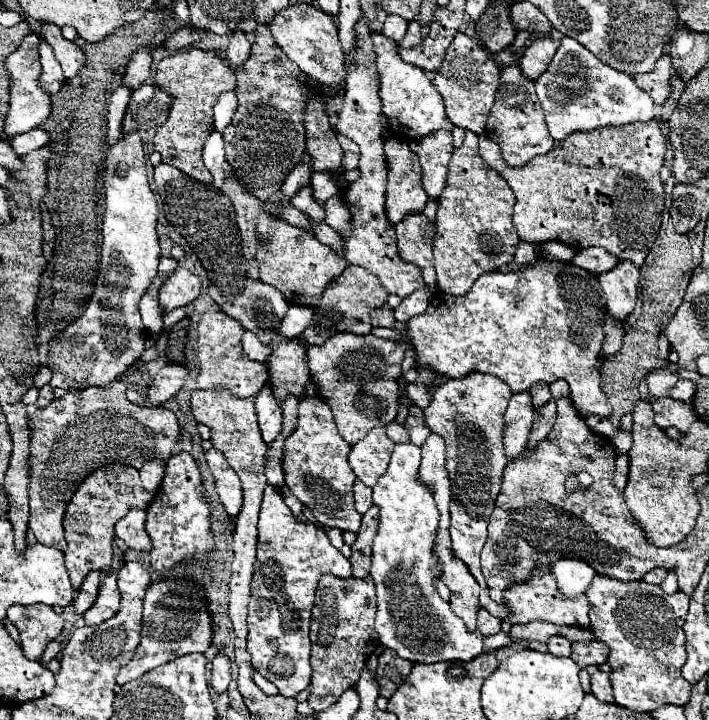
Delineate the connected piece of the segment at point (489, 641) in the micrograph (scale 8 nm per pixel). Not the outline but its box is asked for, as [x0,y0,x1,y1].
[485,632,513,650]

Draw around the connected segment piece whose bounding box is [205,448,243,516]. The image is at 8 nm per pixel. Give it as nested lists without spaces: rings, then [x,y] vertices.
[[[215,448],[205,452],[205,460],[211,468],[211,474],[213,474],[213,480],[215,480],[215,490],[219,494],[219,502],[223,504],[223,508],[229,516],[237,516],[239,510],[241,510],[241,504],[243,504],[239,476],[227,464],[223,452],[219,452]]]

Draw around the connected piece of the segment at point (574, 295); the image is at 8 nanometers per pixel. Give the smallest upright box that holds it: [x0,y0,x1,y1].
[405,256,613,416]

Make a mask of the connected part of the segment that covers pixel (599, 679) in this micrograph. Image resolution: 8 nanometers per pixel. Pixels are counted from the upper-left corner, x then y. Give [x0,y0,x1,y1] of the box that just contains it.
[591,670,615,702]

